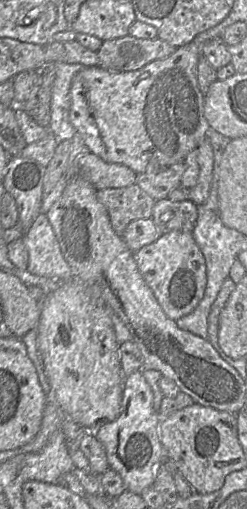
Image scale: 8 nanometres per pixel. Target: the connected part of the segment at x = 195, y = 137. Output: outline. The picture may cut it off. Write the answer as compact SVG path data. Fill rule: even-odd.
M191 41L176 48L168 57L153 61L137 71L110 72L93 66L77 73L71 84L69 120L82 135L88 150L108 163L123 164L136 174L157 172L184 162L211 129L204 112L205 95L197 78L202 46Z

